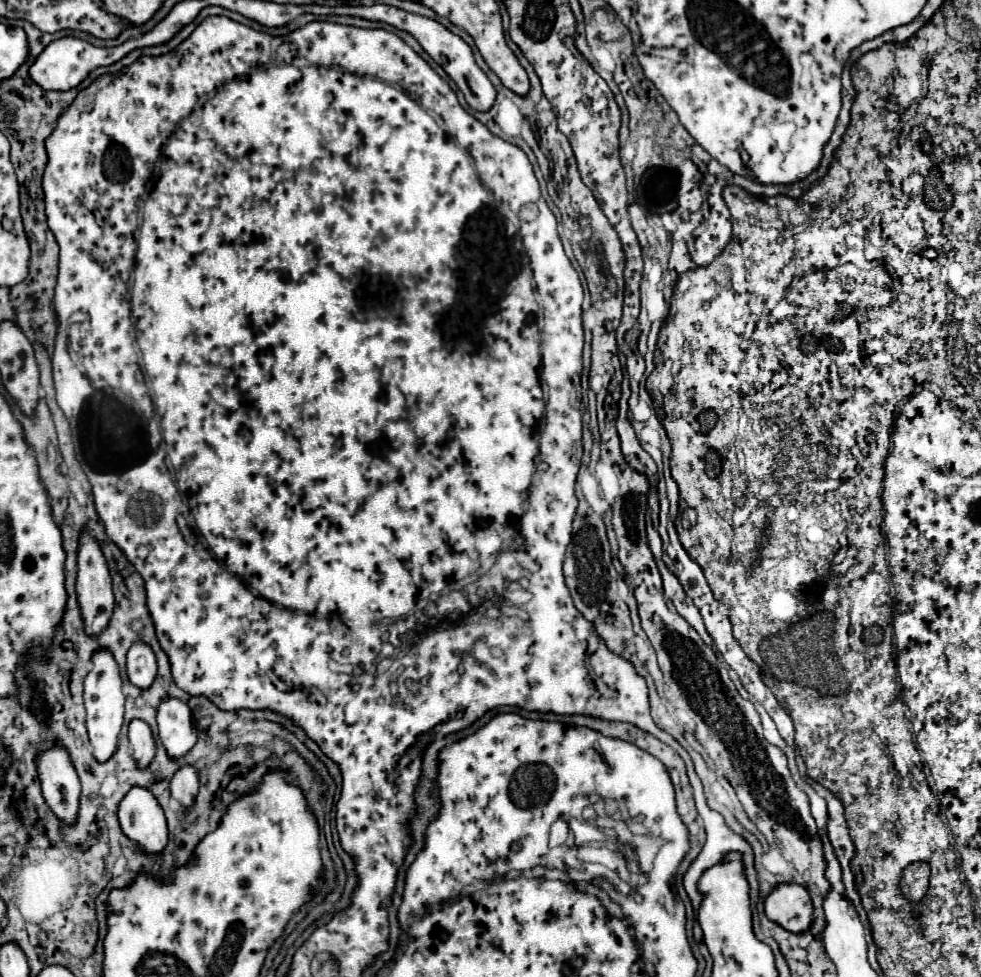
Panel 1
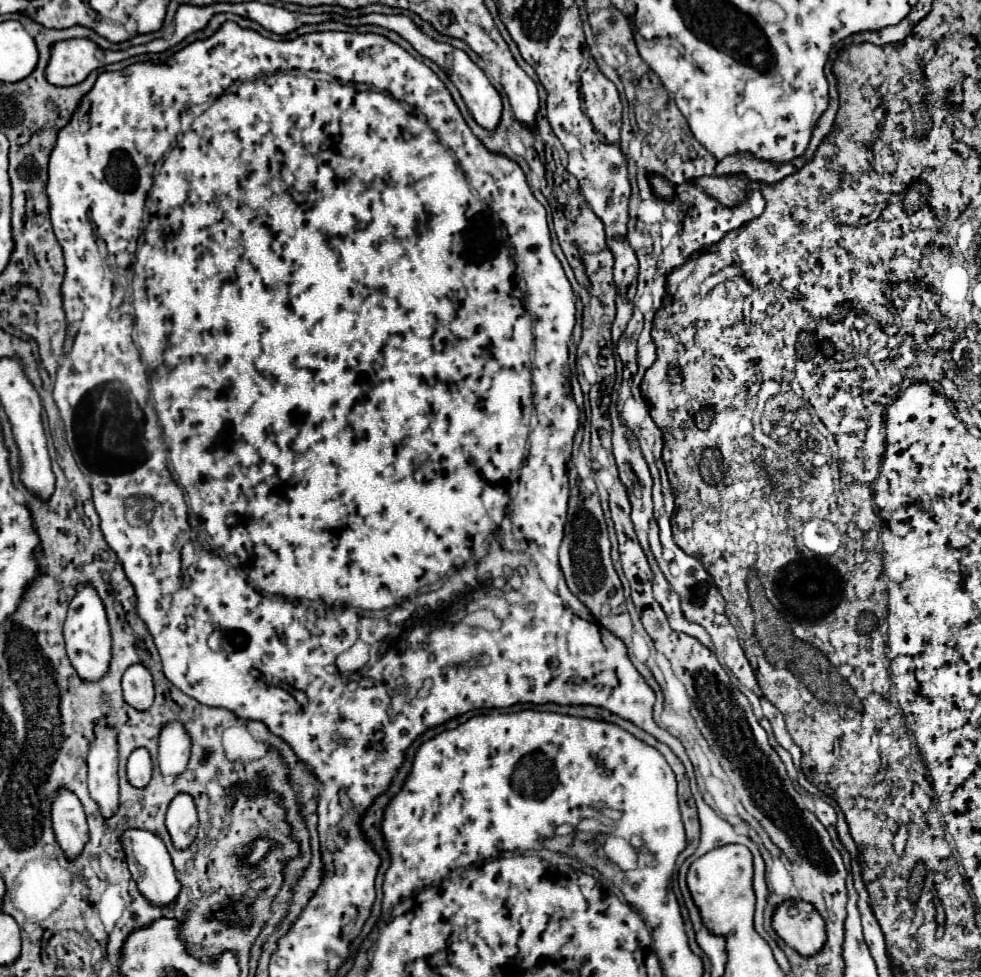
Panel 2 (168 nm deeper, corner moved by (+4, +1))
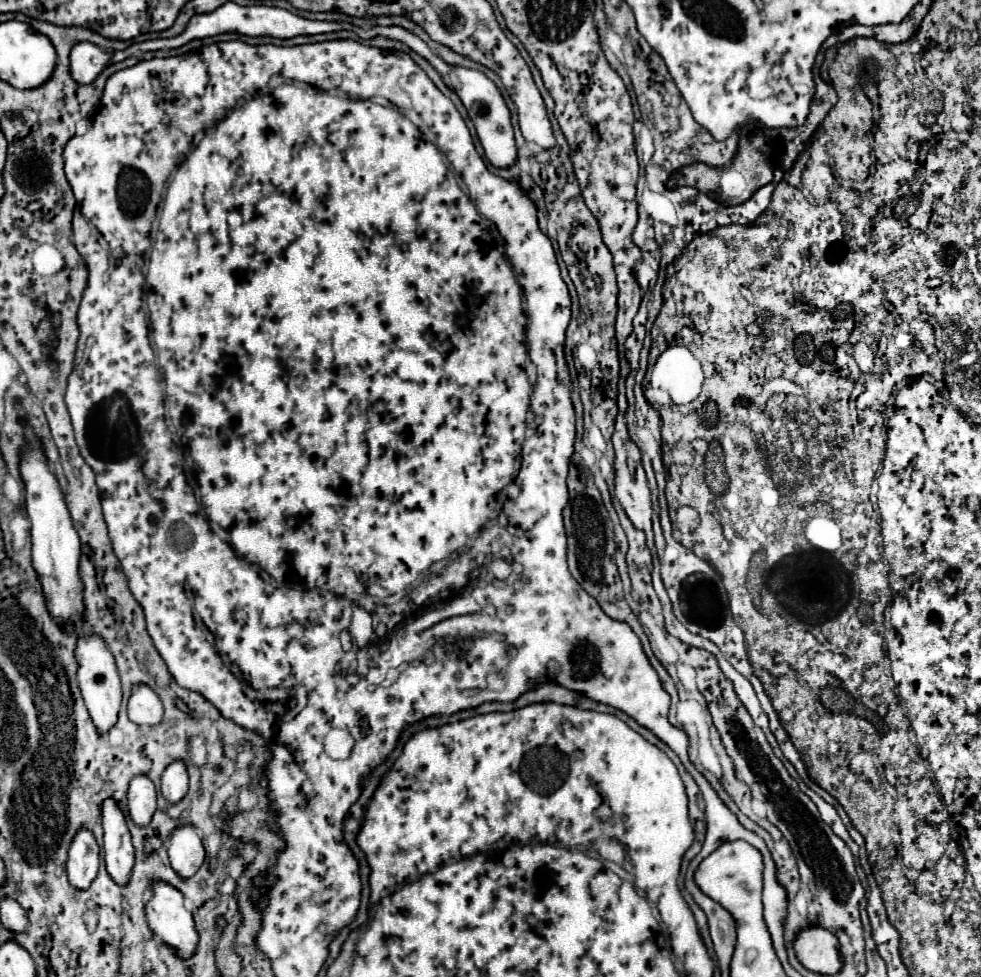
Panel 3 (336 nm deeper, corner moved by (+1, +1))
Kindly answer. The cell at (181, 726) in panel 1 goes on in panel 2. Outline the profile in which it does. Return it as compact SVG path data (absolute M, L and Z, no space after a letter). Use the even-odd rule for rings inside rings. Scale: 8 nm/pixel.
M177 720L163 724L159 732L159 768L161 774L167 776L179 776L191 754L191 740L189 732L185 732L185 726Z

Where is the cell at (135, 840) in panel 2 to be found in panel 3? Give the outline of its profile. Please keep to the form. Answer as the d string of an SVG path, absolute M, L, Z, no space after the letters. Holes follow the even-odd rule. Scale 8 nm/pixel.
M156 882L152 886L154 898L146 904L146 918L148 918L148 928L170 948L174 948L178 952L178 956L182 960L188 960L196 954L198 948L198 932L194 928L194 920L192 914L184 908L184 896L172 888L170 884L164 882Z

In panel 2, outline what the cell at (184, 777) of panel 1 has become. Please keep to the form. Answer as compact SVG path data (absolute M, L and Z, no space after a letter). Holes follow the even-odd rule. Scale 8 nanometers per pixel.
M187 792L177 794L167 810L167 830L173 838L175 848L183 850L191 844L191 840L197 834L197 810L195 810L195 802L193 796L189 796Z

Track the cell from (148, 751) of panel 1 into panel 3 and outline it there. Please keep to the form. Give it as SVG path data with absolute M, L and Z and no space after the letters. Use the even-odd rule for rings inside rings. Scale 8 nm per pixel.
M136 776L128 790L128 814L136 826L150 824L156 812L156 790L148 776Z

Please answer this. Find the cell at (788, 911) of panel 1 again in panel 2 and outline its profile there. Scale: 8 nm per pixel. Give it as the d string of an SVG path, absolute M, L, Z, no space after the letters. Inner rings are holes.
M781 902L773 912L771 926L787 946L803 956L817 954L825 944L825 922L809 902Z

